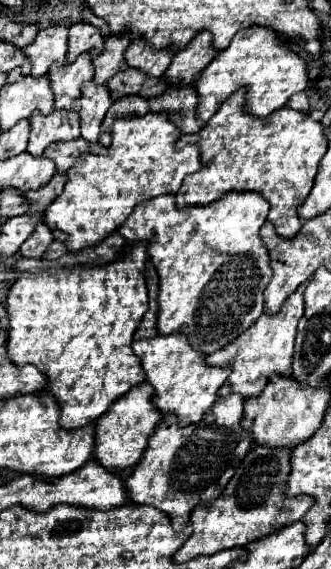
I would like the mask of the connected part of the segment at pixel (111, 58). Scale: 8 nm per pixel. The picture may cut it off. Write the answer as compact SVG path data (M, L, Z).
M126 34L122 36L110 36L104 42L104 52L92 60L94 66L94 82L96 84L106 84L118 70L126 70L126 60L124 52L130 44L130 38Z

